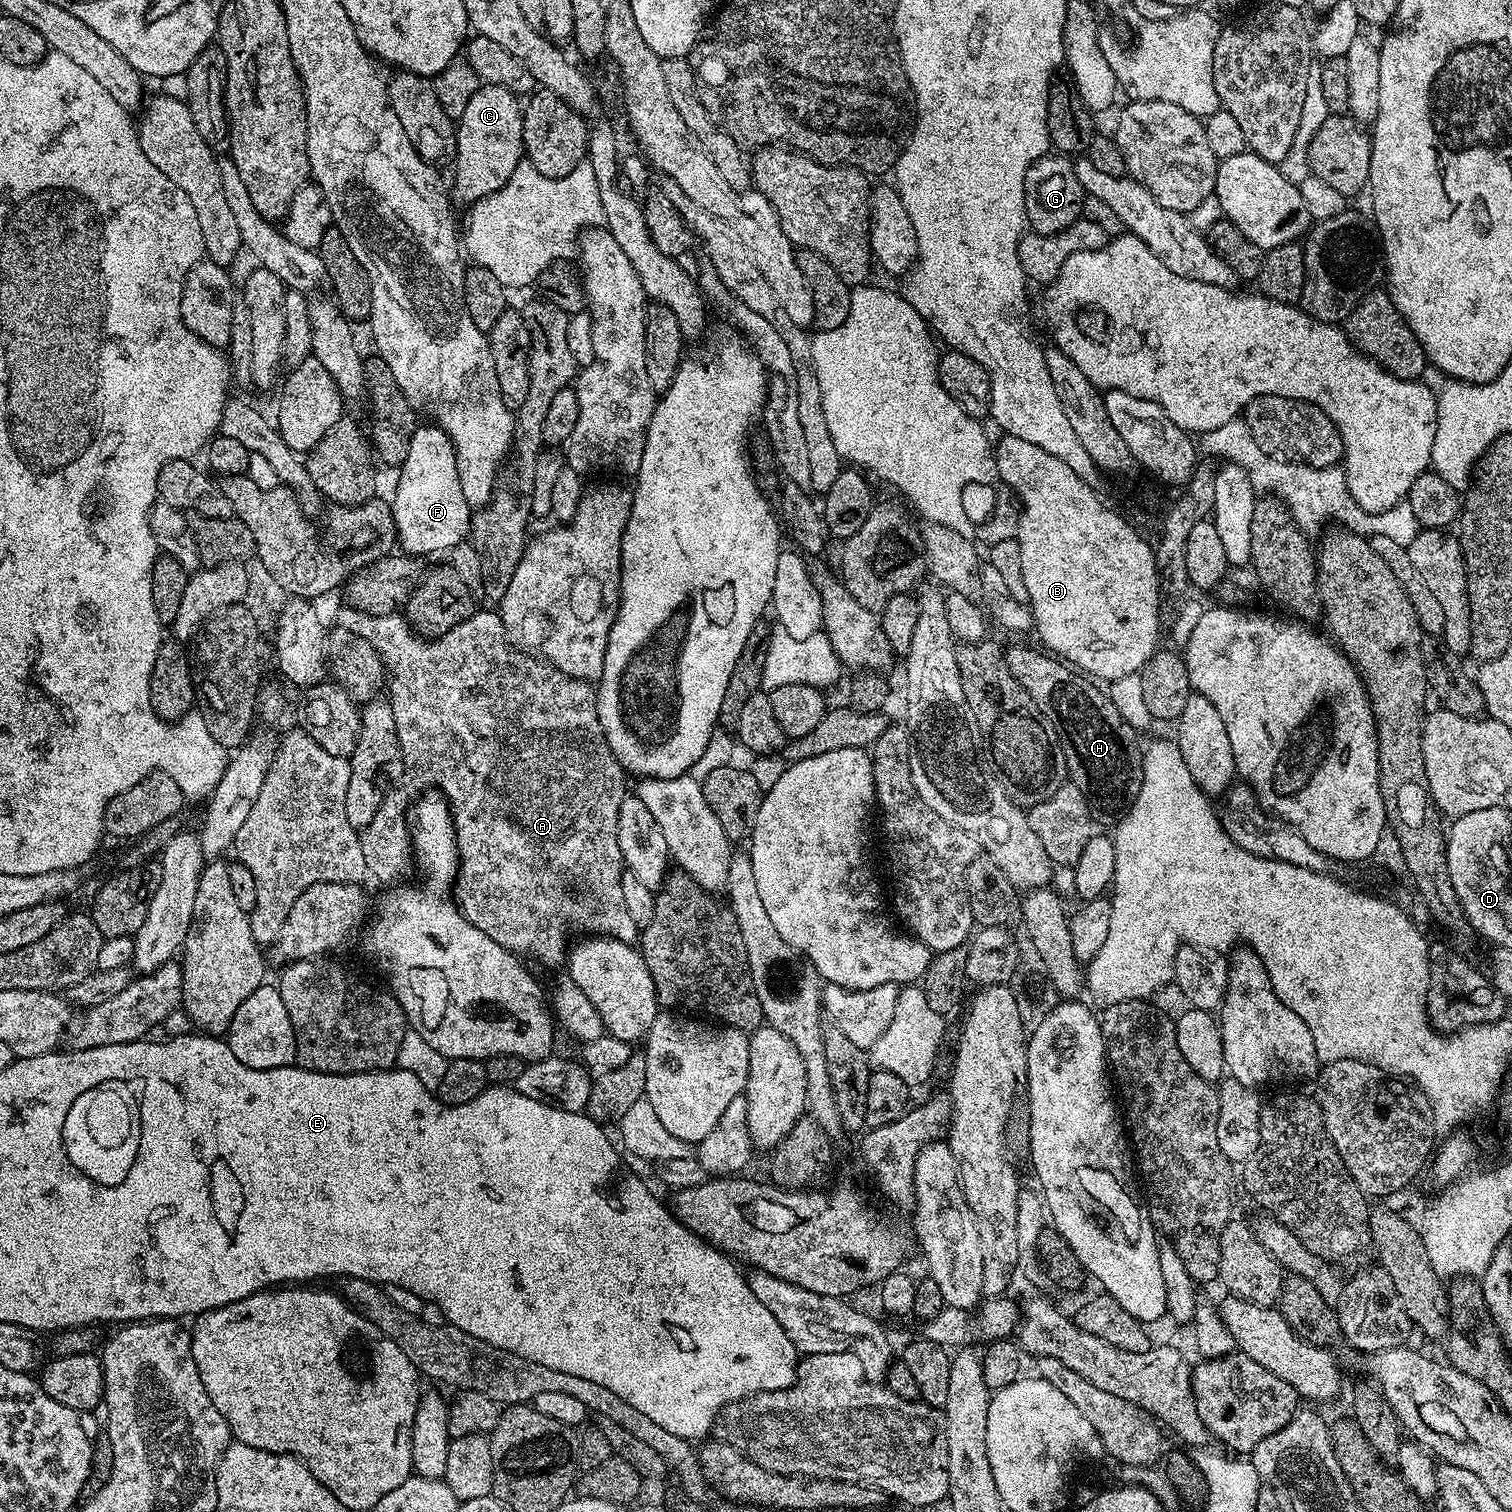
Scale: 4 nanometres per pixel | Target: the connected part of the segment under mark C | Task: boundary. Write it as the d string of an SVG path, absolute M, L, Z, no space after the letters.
M484 84L474 94L474 98L470 98L466 111L461 114L456 124L456 138L458 147L454 157L454 163L456 163L454 196L457 201L460 199L464 206L471 206L476 201L484 200L490 194L502 190L502 186L506 186L506 182L512 177L525 155L524 110L521 97L509 88L503 88L497 84Z

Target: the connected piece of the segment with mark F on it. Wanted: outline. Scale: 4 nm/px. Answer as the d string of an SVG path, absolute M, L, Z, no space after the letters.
M421 423L410 438L410 450L406 453L406 462L399 465L400 477L396 480L396 493L390 496L393 520L396 523L396 538L399 547L407 555L428 558L431 552L447 553L454 546L465 543L472 527L473 509L462 495L462 486L458 483L456 469L456 451L452 439L435 423Z

